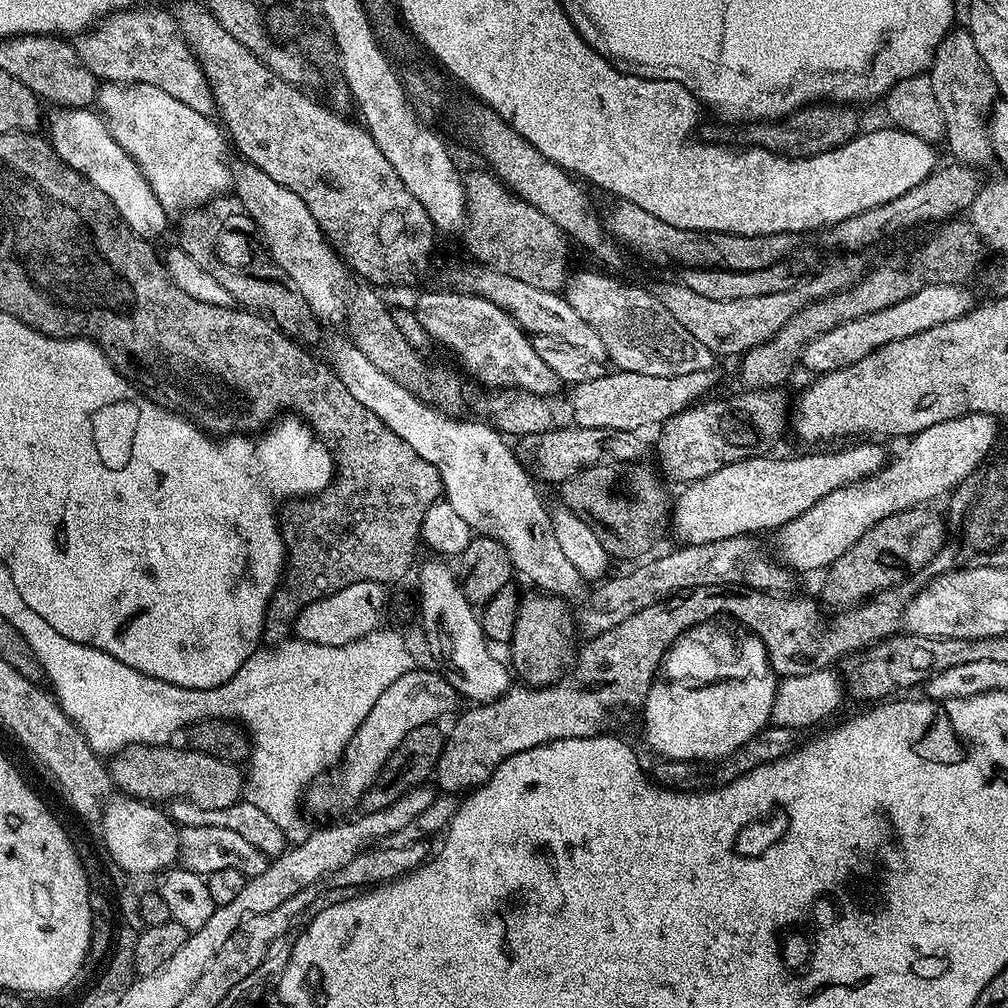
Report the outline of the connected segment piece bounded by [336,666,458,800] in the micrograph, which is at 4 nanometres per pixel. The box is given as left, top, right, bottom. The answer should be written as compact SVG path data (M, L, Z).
M416 666L412 671L402 674L402 678L394 678L394 682L390 682L390 686L386 686L386 690L382 690L378 702L374 702L374 706L370 706L370 714L366 714L362 726L358 726L358 730L350 738L338 765L340 773L336 776L337 790L348 800L356 800L359 796L361 799L372 787L372 783L376 781L376 776L382 770L386 758L390 758L390 754L394 754L398 742L402 742L402 738L406 738L406 734L410 734L410 730L418 730L418 726L426 726L429 722L439 721L439 716L446 715L455 706L456 696L458 696L457 689L453 688L436 670L427 672L426 669Z

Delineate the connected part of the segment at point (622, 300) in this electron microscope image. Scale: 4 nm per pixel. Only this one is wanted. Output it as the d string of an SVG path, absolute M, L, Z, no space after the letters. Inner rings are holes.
M573 271L562 289L562 295L570 302L570 306L574 306L574 310L578 310L579 316L598 333L598 338L602 338L602 346L606 346L606 357L609 361L612 360L613 369L633 371L637 374L674 376L699 370L706 372L714 366L712 364L716 362L716 357L713 353L695 338L690 330L686 330L686 326L682 326L682 322L678 322L674 314L670 314L670 310L660 301L655 291L647 292L636 284L623 284L612 277L615 275L600 272Z

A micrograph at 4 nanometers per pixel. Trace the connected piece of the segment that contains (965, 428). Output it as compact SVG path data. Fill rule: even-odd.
M971 412L916 433L905 443L908 445L901 450L900 456L893 460L891 457L875 476L826 494L826 498L814 502L810 510L775 529L775 555L796 572L827 570L854 546L854 542L858 542L858 538L862 538L862 534L866 534L866 530L870 530L870 526L882 522L882 518L890 518L890 514L898 514L907 508L927 505L932 502L928 500L936 500L939 496L947 497L997 444L996 424L997 417Z

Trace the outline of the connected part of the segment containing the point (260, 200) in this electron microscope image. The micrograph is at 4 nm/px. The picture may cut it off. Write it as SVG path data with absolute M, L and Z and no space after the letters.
M244 162L241 165L234 172L234 194L256 223L256 232L264 239L263 251L267 259L280 269L287 283L308 303L317 321L343 325L346 320L346 297L350 292L350 272L343 259L328 243L318 222L314 222L314 214L306 210L306 202L302 202L294 190L286 190L286 186L274 182L270 174L252 164Z

